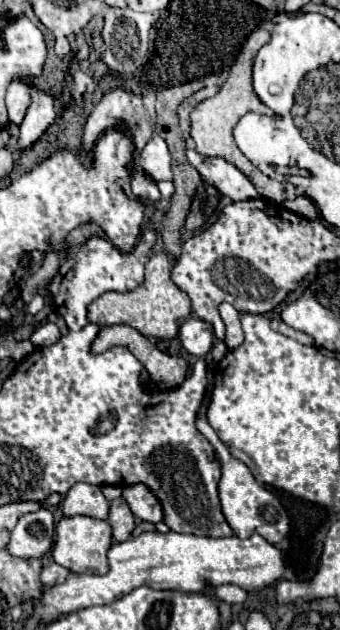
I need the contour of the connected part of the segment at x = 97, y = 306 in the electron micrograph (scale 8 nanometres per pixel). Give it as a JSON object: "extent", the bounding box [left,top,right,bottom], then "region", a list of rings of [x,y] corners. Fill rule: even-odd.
{"extent":[88,253,190,339],"region":[[[154,253],[146,263],[144,283],[128,293],[104,293],[88,305],[88,321],[96,325],[130,325],[144,337],[172,339],[178,335],[180,325],[190,317],[190,299],[170,279],[170,261],[166,253]]]}

